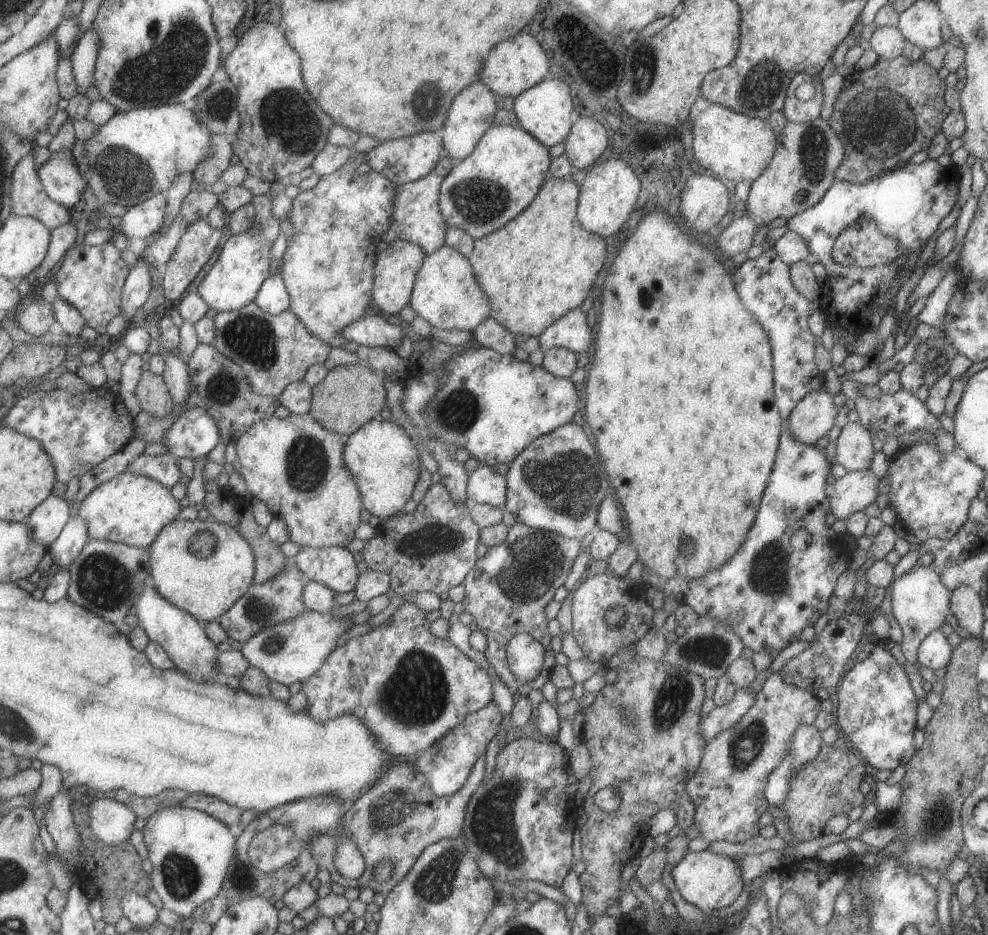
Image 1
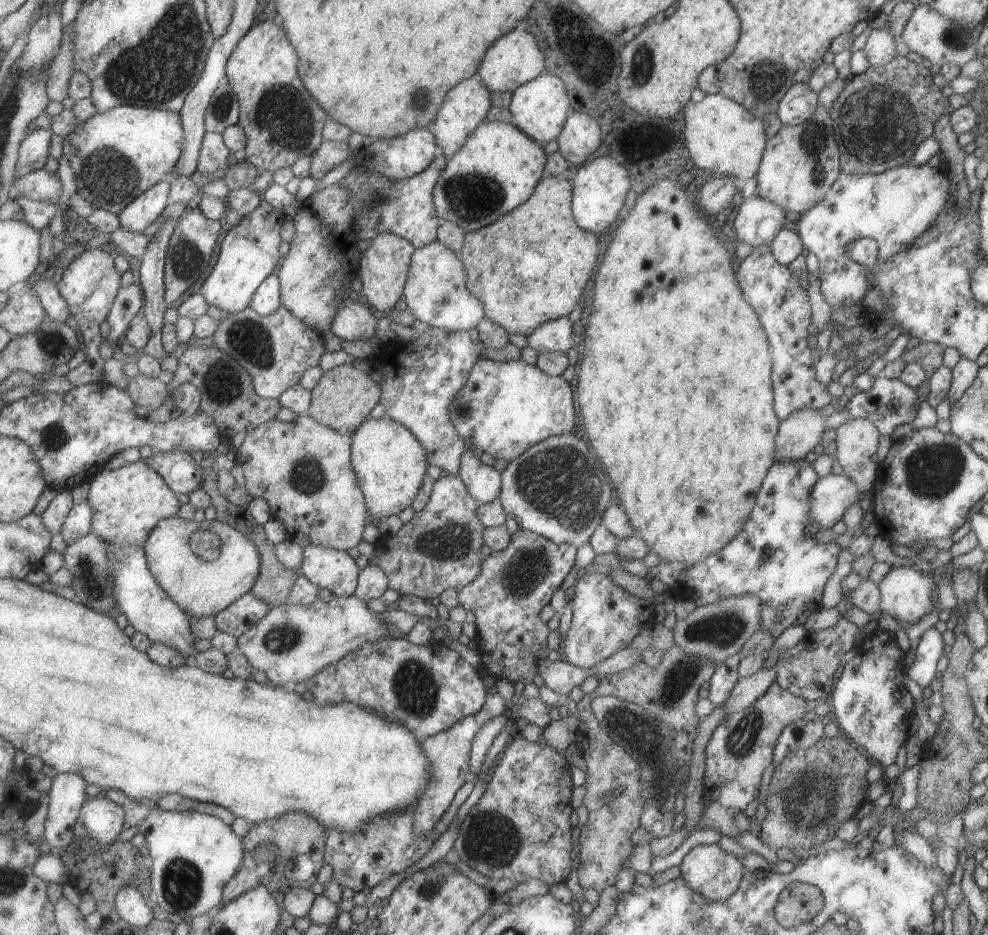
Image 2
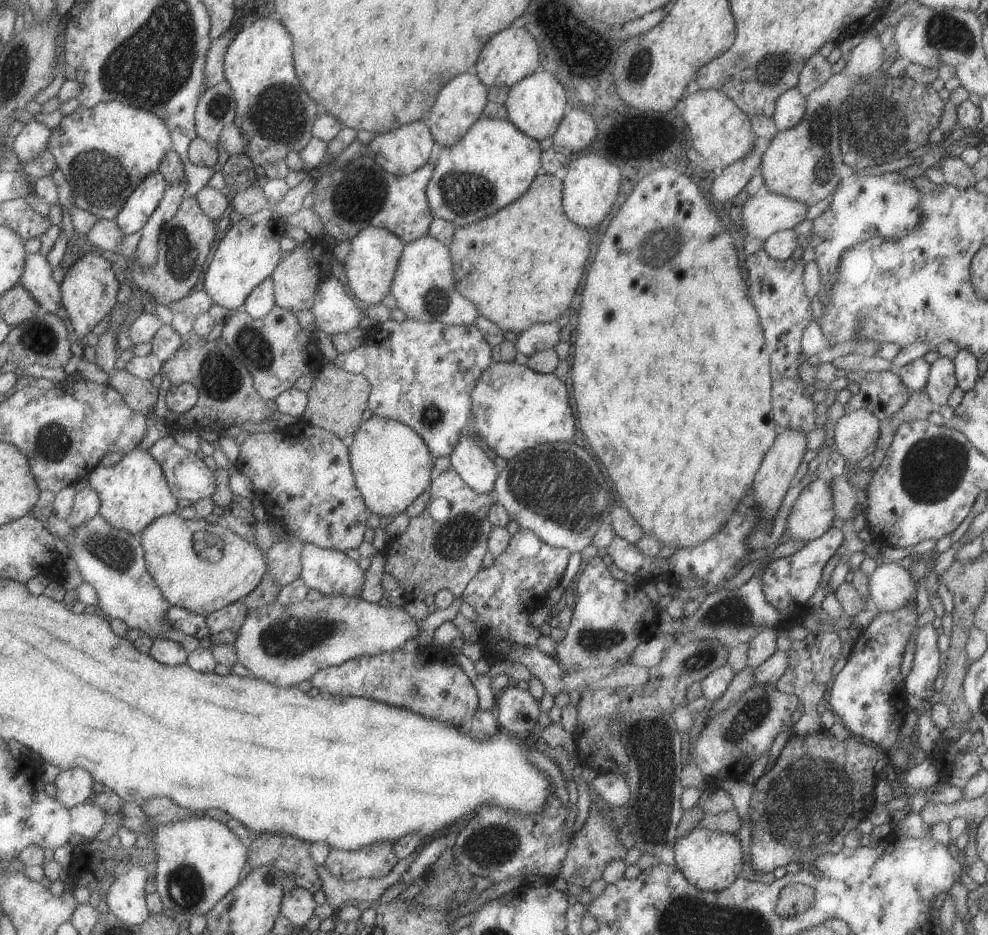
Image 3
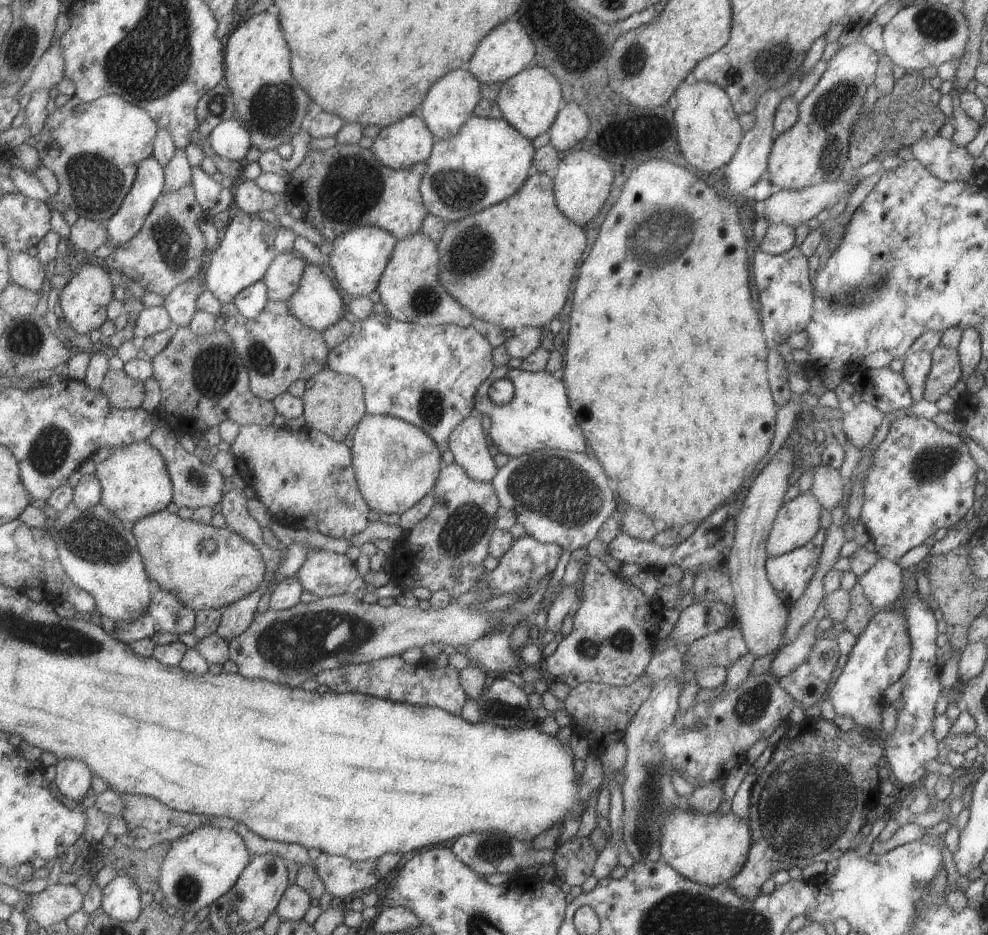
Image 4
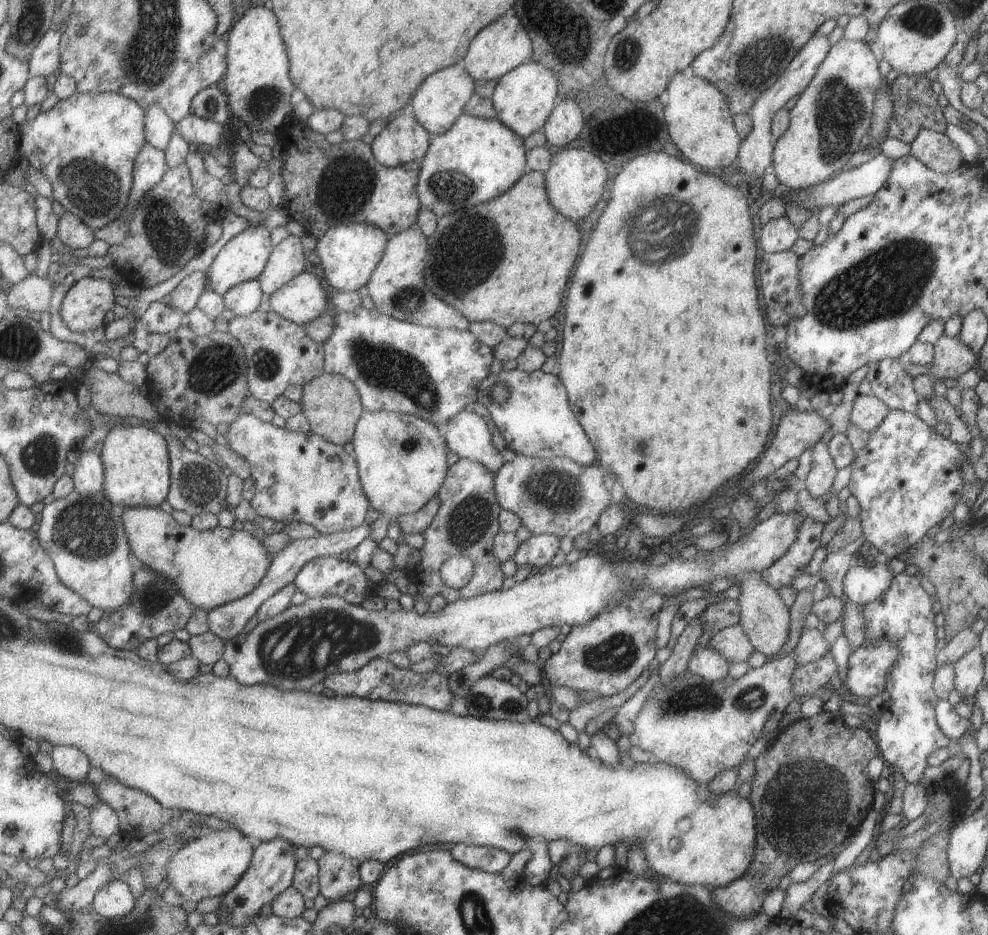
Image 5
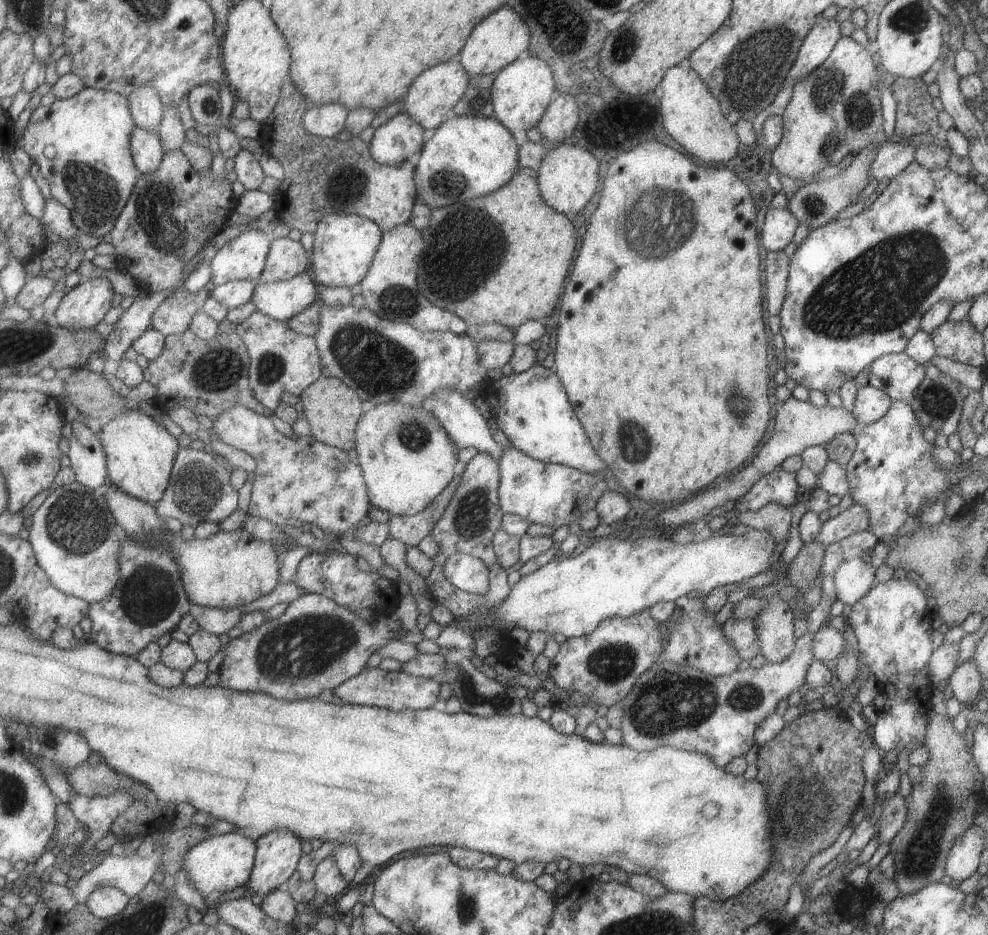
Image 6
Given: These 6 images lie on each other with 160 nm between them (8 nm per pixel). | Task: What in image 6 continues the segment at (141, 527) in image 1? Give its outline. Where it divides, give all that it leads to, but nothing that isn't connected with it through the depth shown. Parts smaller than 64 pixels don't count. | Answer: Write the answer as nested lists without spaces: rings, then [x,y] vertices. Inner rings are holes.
[[[136,406],[108,424],[102,424],[99,436],[107,454],[109,482],[117,484],[123,492],[156,506],[166,496],[171,484],[174,463],[181,450],[178,438],[168,432],[157,418]]]

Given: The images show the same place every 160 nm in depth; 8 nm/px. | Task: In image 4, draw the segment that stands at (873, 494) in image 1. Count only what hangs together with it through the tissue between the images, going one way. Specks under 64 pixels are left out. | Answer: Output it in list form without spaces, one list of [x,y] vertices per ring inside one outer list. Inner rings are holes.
[[[809,490],[782,504],[765,540],[766,558],[785,554],[811,540],[820,528],[821,508]]]

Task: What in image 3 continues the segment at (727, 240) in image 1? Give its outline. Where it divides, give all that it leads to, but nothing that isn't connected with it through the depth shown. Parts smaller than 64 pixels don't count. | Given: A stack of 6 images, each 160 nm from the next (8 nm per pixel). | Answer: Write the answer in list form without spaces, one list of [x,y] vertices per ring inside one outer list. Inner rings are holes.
[[[767,192],[763,196],[749,196],[737,214],[741,216],[739,224],[743,224],[740,228],[745,229],[748,239],[765,241],[773,232],[793,229],[805,220],[807,208],[803,200]]]

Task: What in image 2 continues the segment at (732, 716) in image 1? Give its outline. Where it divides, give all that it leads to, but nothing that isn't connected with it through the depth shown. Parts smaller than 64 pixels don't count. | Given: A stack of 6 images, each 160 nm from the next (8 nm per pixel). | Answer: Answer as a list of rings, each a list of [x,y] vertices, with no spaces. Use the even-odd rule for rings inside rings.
[[[774,667],[769,670],[761,668],[749,676],[738,677],[738,681],[731,689],[727,700],[721,704],[725,716],[753,704],[767,690],[775,677]]]

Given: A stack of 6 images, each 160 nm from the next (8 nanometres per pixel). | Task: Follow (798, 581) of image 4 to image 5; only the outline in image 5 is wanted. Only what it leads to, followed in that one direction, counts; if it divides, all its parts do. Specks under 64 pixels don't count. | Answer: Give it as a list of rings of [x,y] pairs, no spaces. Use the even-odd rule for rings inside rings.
[[[806,516],[803,518],[797,536],[785,555],[760,572],[760,576],[770,588],[778,591],[784,586],[791,587],[791,580],[795,576],[807,572],[809,561],[815,549],[820,546],[822,529],[823,524]]]

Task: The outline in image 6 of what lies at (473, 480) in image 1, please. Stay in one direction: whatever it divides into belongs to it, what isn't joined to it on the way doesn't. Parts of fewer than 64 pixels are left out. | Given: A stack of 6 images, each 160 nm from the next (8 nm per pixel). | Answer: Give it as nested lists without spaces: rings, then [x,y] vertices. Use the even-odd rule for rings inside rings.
[[[439,388],[435,394],[431,394],[426,401],[429,412],[438,418],[439,424],[445,432],[451,442],[453,442],[458,449],[471,447],[477,450],[477,453],[486,453],[499,461],[501,458],[501,452],[503,452],[503,446],[497,444],[492,438],[492,434],[487,428],[487,422],[475,408],[473,402],[469,398],[465,398],[459,390],[453,390],[453,388]]]

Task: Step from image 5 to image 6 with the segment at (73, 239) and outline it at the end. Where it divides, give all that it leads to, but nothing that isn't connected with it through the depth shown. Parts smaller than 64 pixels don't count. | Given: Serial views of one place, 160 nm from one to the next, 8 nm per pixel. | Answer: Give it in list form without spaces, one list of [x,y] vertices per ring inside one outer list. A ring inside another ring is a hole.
[[[54,197],[45,200],[45,214],[43,214],[42,222],[48,229],[58,235],[64,240],[71,240],[71,238],[79,237],[79,228],[73,222],[73,214],[69,208],[56,200]]]

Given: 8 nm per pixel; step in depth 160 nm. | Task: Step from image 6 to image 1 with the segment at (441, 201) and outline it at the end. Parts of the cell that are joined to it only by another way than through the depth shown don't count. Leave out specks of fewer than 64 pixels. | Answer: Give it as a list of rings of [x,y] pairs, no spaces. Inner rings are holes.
[[[492,124],[479,139],[471,154],[455,162],[440,184],[438,207],[444,221],[449,227],[463,230],[473,240],[491,234],[531,204],[542,182],[547,178],[546,172],[551,159],[548,148],[521,127]]]

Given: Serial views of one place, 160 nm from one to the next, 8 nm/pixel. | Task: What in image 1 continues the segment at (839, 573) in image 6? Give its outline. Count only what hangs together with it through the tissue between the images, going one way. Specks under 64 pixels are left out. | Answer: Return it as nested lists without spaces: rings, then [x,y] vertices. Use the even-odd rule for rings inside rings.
[[[915,567],[905,571],[901,576],[893,580],[891,586],[891,614],[902,630],[900,650],[904,656],[904,671],[911,683],[911,689],[918,700],[925,699],[926,693],[921,687],[925,677],[918,672],[915,655],[919,643],[931,631],[939,629],[946,622],[946,616],[950,612],[950,590],[941,582],[939,575],[929,567]]]

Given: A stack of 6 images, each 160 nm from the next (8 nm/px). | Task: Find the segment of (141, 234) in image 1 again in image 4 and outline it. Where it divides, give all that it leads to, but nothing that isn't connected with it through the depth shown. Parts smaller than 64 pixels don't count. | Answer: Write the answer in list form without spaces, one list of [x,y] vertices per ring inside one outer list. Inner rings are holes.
[[[153,154],[144,160],[142,164],[139,164],[137,172],[137,180],[131,188],[131,192],[126,196],[123,201],[122,207],[119,212],[110,218],[107,224],[107,232],[109,233],[108,246],[118,247],[122,244],[127,244],[130,240],[133,240],[135,236],[141,232],[141,228],[147,220],[147,216],[151,214],[157,200],[161,194],[163,194],[166,188],[166,168],[157,160],[157,157]]]

